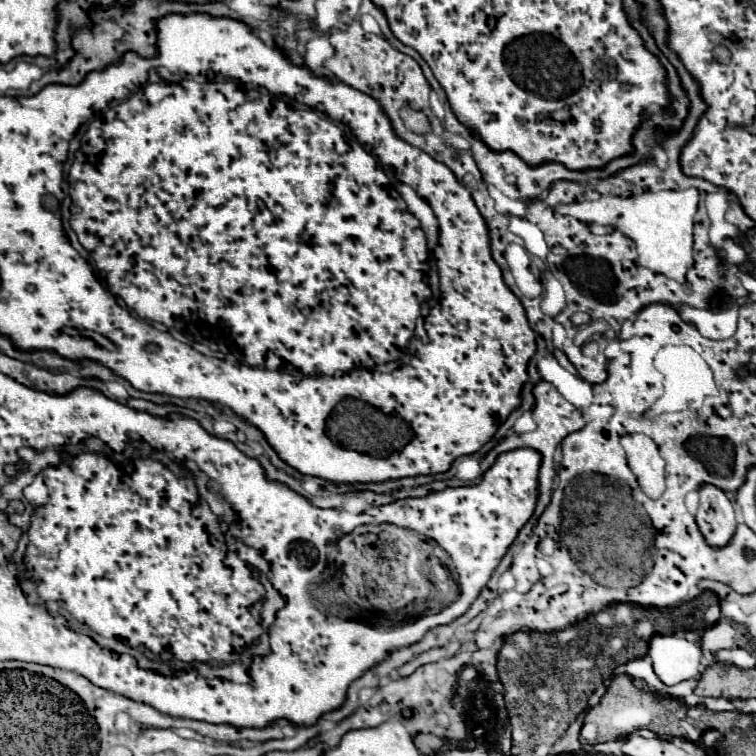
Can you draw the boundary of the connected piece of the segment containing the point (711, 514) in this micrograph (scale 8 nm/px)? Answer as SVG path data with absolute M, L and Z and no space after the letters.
M703 485L699 493L701 503L695 517L699 531L705 537L707 545L725 547L731 541L737 527L733 505L727 499L727 495L713 485Z

